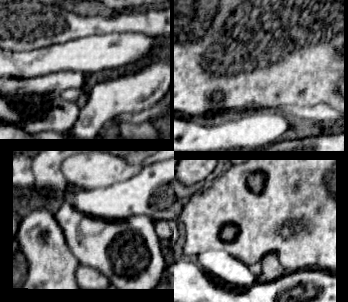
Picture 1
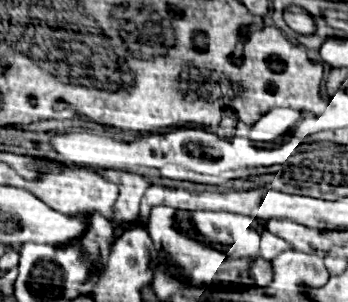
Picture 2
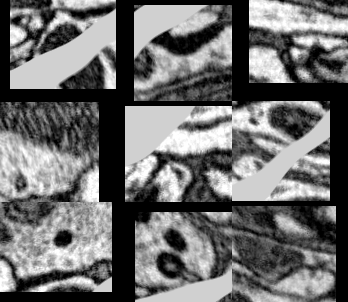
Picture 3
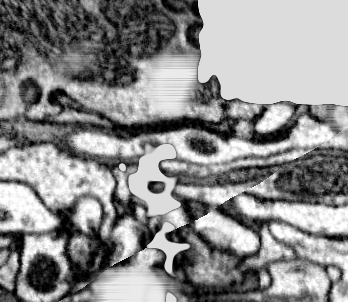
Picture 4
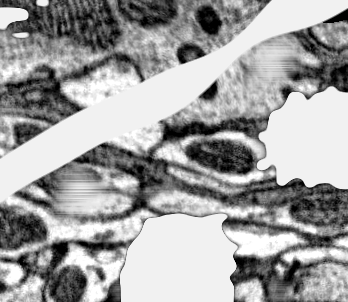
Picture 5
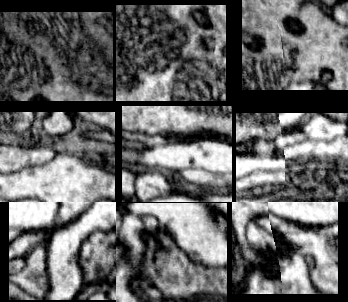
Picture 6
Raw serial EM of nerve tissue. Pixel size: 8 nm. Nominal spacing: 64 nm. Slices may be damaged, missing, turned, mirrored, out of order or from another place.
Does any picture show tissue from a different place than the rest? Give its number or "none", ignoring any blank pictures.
none

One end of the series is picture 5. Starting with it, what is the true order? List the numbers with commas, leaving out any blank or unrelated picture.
5, 3, 1, 2, 4, 6

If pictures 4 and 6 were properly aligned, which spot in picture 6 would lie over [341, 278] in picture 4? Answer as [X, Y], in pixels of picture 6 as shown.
[317, 265]

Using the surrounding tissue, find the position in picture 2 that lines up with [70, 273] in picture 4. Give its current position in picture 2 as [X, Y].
[73, 280]

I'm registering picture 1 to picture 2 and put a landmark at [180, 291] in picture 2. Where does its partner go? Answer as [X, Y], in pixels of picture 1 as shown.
[152, 113]

